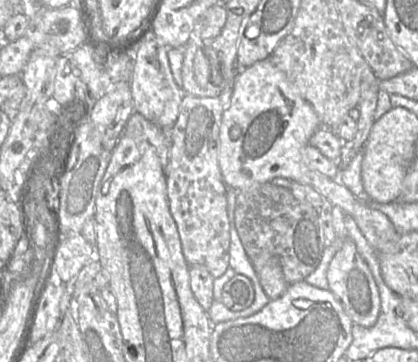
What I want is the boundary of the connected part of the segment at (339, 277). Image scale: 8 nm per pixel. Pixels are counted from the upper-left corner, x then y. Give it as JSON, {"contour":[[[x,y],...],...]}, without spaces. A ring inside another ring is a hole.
{"contour":[[[333,205],[332,222],[336,237],[344,239],[327,270],[329,290],[355,324],[370,327],[375,324],[380,312],[380,295],[369,267],[358,253],[355,243],[347,237],[344,216],[345,213],[339,206]]]}

